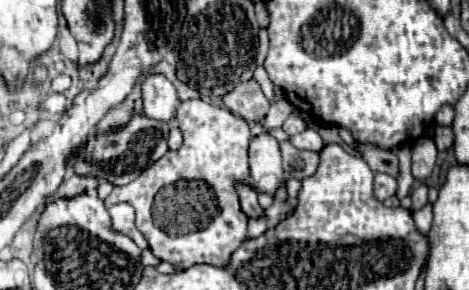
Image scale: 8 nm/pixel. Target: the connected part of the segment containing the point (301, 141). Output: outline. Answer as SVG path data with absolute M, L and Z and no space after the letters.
M306 128L304 132L300 132L296 136L290 136L288 140L298 150L314 150L314 152L320 152L324 148L324 142L322 142L320 134L316 130L312 130L312 128Z

